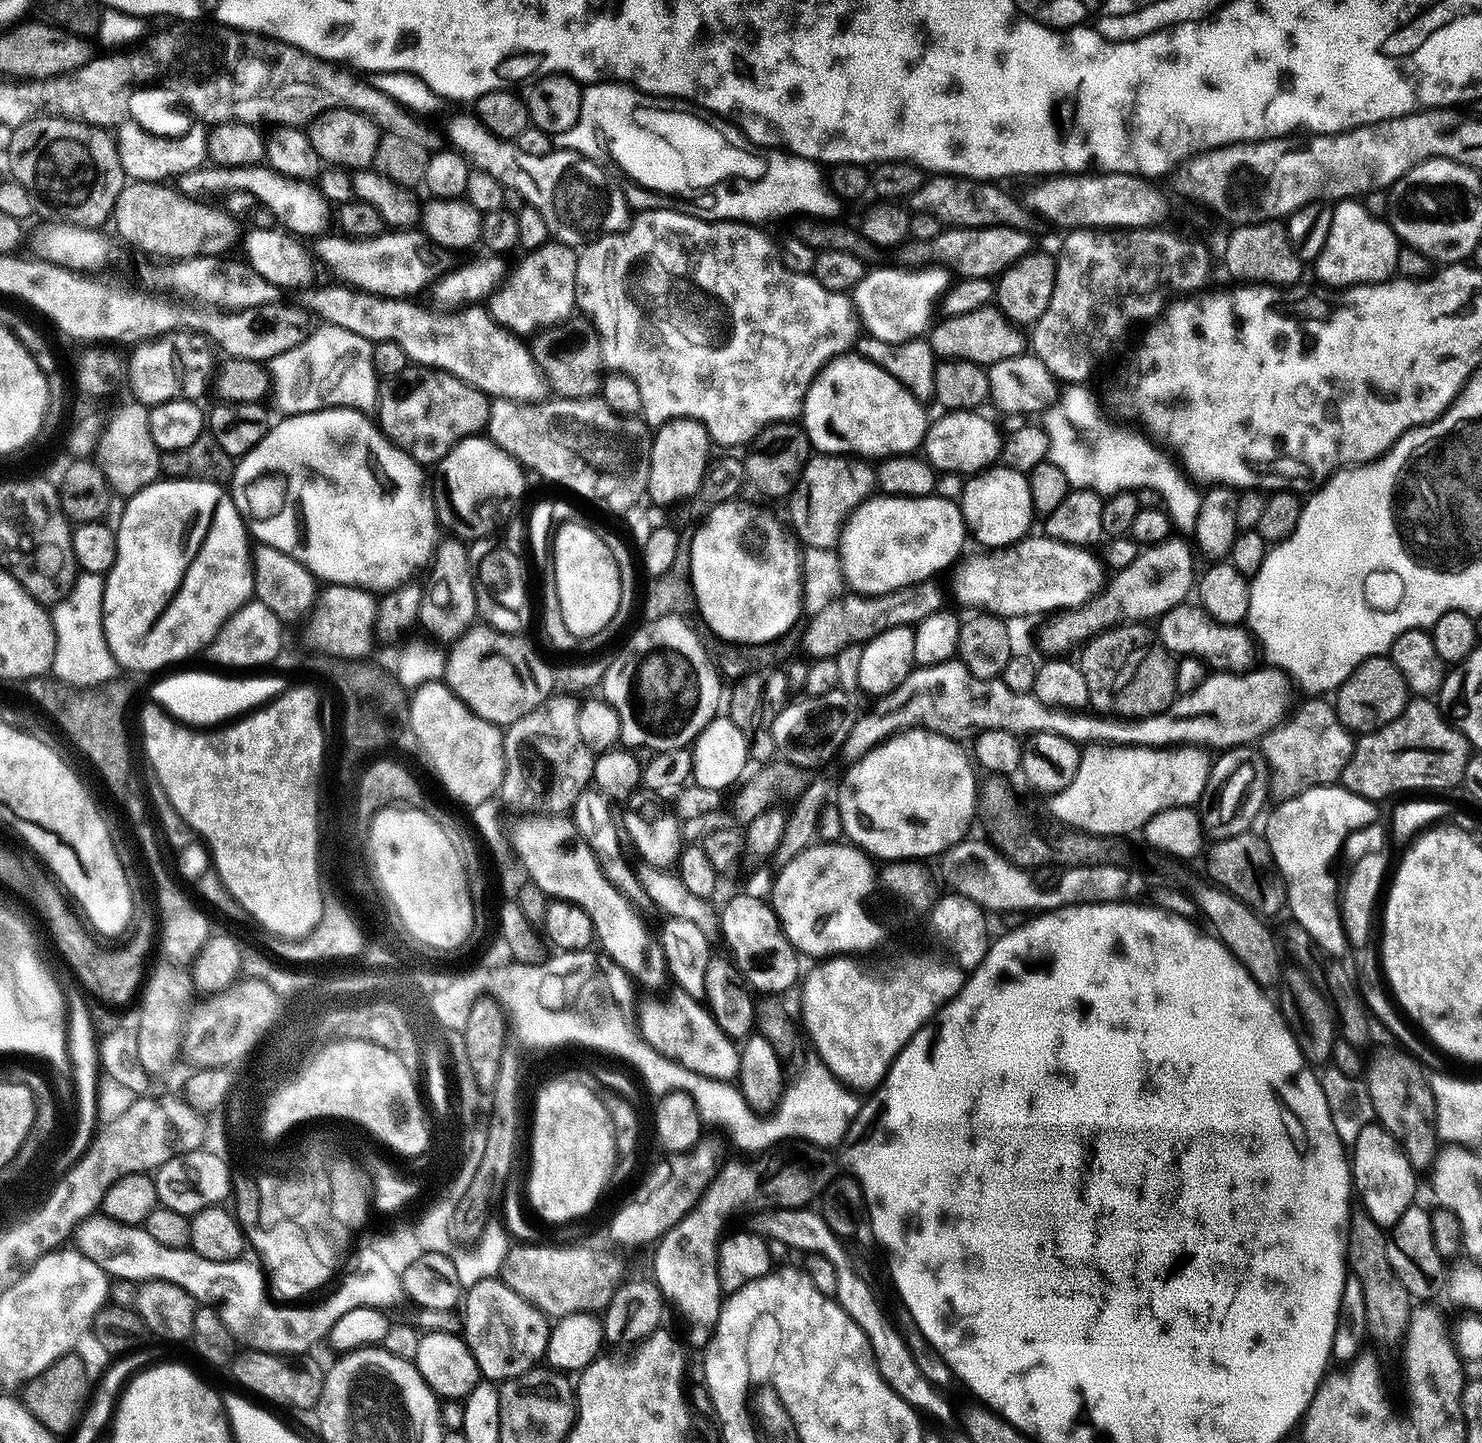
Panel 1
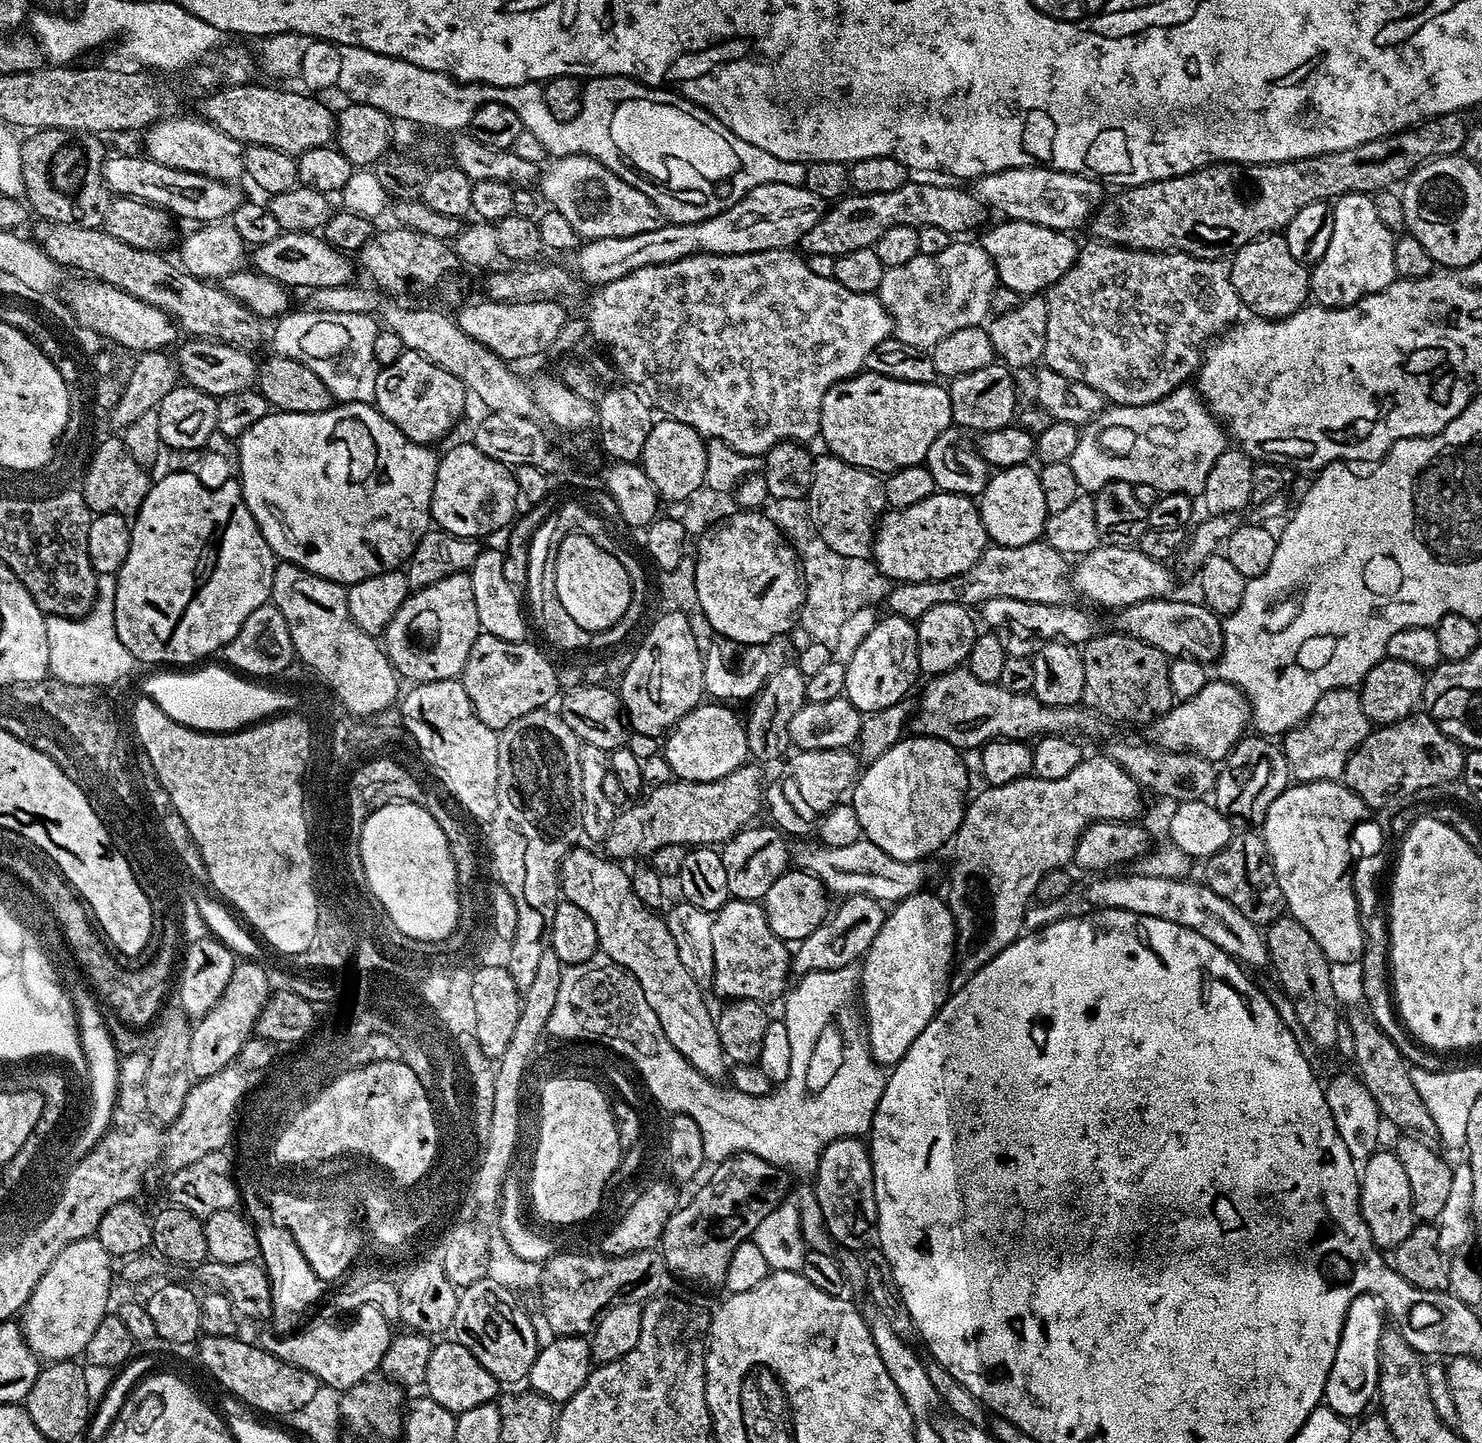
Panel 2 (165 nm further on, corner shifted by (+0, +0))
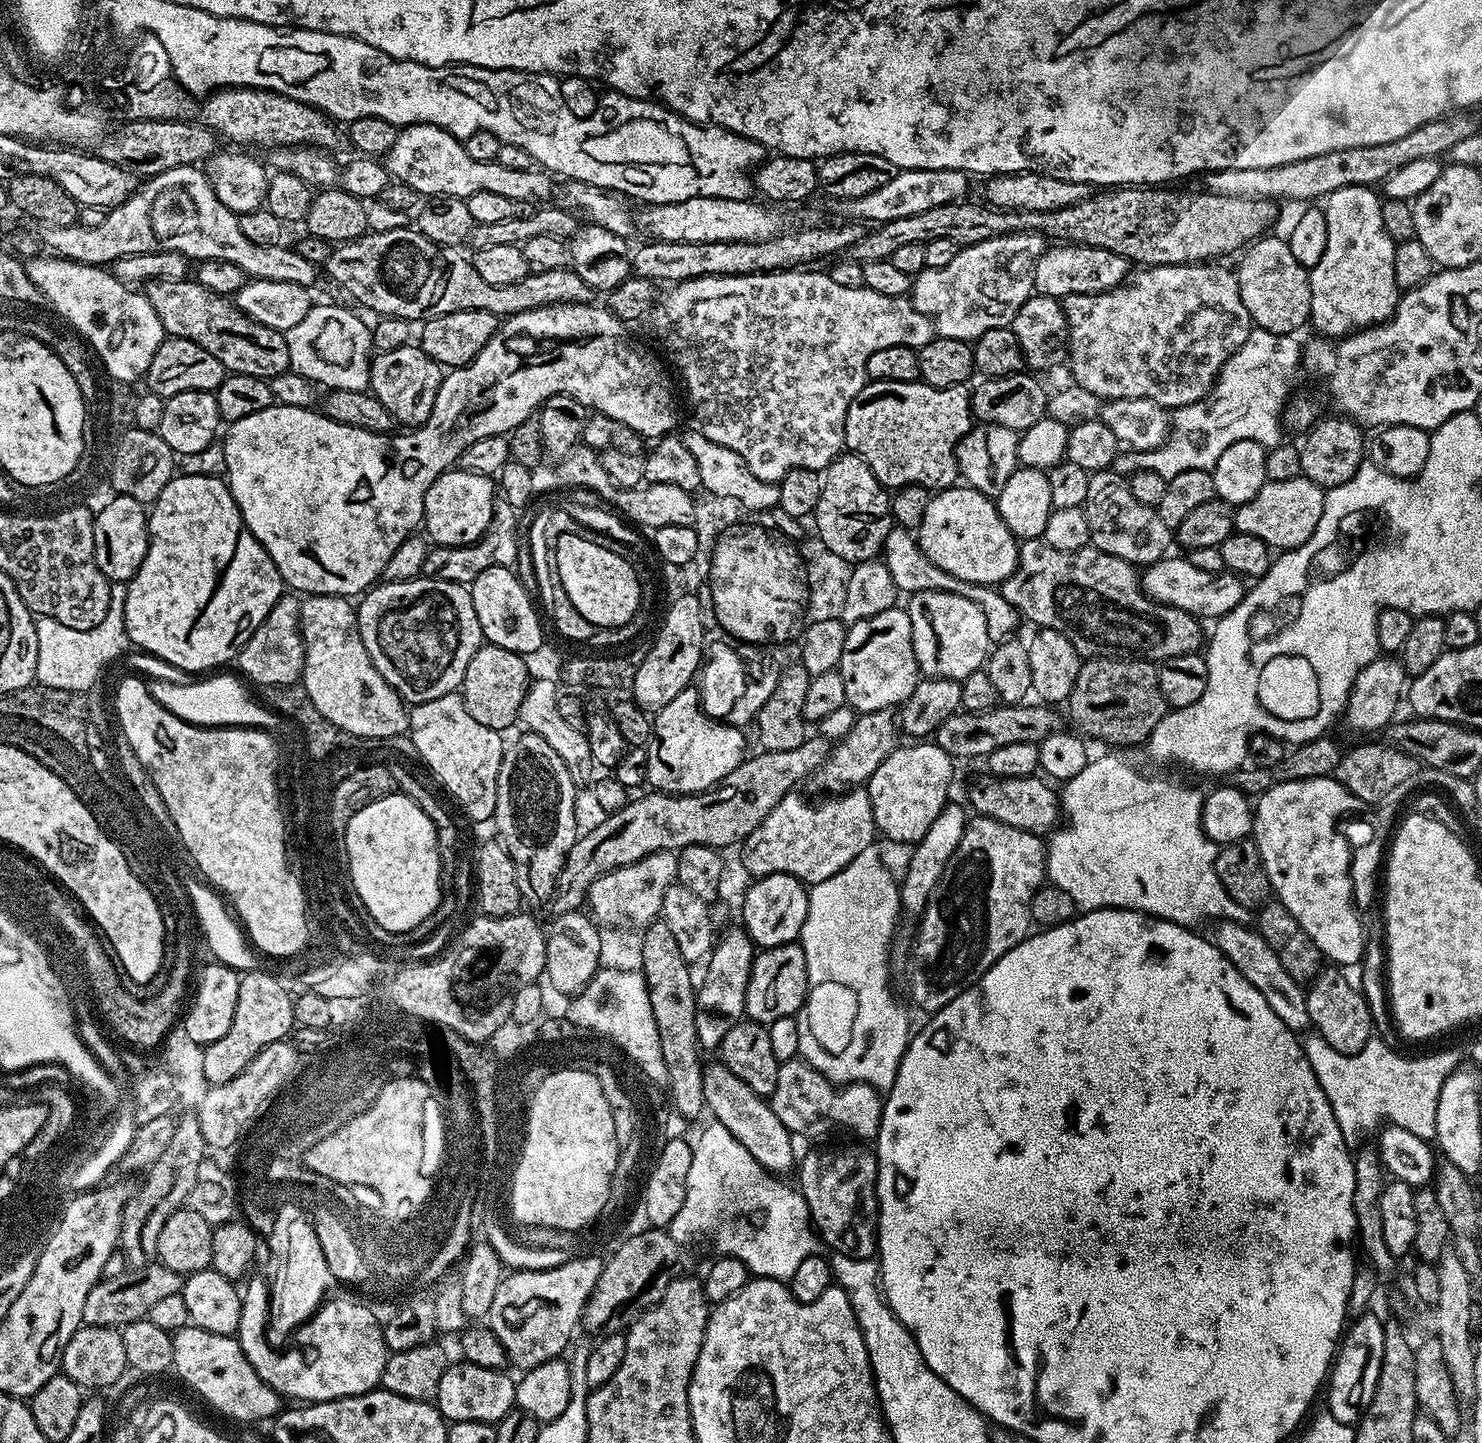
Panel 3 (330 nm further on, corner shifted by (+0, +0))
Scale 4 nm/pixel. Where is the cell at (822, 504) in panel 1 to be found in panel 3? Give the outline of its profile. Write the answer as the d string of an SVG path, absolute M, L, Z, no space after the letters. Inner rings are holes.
M841 454L827 468L823 469L822 494L818 498L818 506L814 513L815 520L815 535L838 558L848 561L853 566L864 560L875 560L883 553L886 534L890 534L890 530L894 526L889 489L878 482L874 470L870 470L870 466L862 457Z

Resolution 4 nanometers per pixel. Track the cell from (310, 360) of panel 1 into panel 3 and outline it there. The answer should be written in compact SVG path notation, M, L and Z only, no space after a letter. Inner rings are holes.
M317 303L288 333L286 346L290 350L291 371L302 374L317 386L331 390L358 390L368 388L368 375L374 349L372 329L363 324L348 308L336 304Z

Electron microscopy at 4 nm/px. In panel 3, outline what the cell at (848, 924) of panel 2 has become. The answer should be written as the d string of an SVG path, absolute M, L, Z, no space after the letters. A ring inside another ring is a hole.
M799 943L783 944L777 948L766 948L757 951L756 961L750 970L750 982L746 986L746 1002L744 1003L744 1016L749 1020L755 1020L762 1025L770 1025L778 1022L778 1018L796 1016L804 1005L808 996L808 967L806 966L806 954L800 949Z

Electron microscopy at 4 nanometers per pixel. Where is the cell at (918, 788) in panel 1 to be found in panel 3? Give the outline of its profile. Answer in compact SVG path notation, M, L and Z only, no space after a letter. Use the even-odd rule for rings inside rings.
M908 742L908 745L896 747L886 758L877 770L874 771L866 783L866 791L870 798L870 806L874 810L874 822L876 823L877 833L881 837L885 836L888 840L893 840L896 844L915 845L934 826L934 818L949 803L950 796L948 791L952 788L952 764L953 757L946 754L934 742Z

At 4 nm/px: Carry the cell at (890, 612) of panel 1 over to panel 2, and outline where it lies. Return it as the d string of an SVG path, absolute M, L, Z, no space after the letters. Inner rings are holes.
M1043 539L1030 542L1026 546L989 543L978 562L974 562L970 570L962 570L962 574L926 582L897 583L886 597L887 611L893 616L901 616L915 622L922 614L926 614L926 610L934 610L934 606L979 606L994 598L1018 598L1022 602L1063 604L1069 599L1069 578L1069 561L1058 550L1045 544Z

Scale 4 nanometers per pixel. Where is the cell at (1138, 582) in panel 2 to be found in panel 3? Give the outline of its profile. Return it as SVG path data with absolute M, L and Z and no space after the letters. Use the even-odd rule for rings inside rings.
M1175 554L1169 555L1163 560L1147 565L1140 576L1140 584L1144 592L1152 600L1159 604L1174 606L1178 610L1186 610L1186 614L1195 616L1201 621L1215 622L1221 616L1225 616L1238 602L1242 602L1246 591L1246 584L1241 577L1227 570L1222 572L1211 572L1210 570L1198 570L1187 560L1180 560Z

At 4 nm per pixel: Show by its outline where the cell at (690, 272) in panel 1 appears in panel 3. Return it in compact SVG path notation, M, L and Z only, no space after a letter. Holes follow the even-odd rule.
M789 270L789 271L787 271L787 272L755 272L755 273L754 273L754 274L746 274L746 275L745 275L745 276L703 276L703 277L702 277L702 278L694 278L694 279L693 279L693 280L684 280L684 281L682 281L682 282L681 282L681 283L680 283L680 284L673 284L673 285L671 285L671 287L669 287L669 288L668 288L668 289L667 289L667 291L665 291L665 292L668 292L668 293L666 293L666 294L665 294L665 296L664 296L664 297L662 297L662 295L661 295L661 296L660 296L660 297L659 297L659 300L658 300L658 303L657 303L657 304L656 304L656 305L655 305L655 307L653 307L653 308L652 308L652 309L651 309L651 312L650 312L650 318L652 318L652 332L653 332L653 334L654 334L654 335L656 335L656 336L657 336L657 338L658 338L658 339L660 339L660 344L661 344L661 346L662 346L662 347L664 347L664 352L665 352L665 354L666 354L666 355L668 355L668 356L669 356L669 358L670 358L670 359L672 359L672 364L673 364L673 366L674 366L674 367L676 367L676 372L677 372L677 373L676 373L676 372L675 372L675 375L676 375L676 376L677 376L677 377L678 377L678 380L679 380L679 376L678 376L678 375L680 375L680 380L681 380L681 382L682 382L682 383L684 383L684 388L685 388L685 390L686 390L686 391L688 391L688 404L689 404L689 406L690 406L690 407L692 407L692 416L693 416L693 418L694 418L694 419L696 419L696 422L694 422L694 424L695 424L695 427L696 427L696 428L697 428L697 429L699 429L699 430L700 430L700 432L701 432L701 433L702 433L702 434L704 434L704 435L705 435L705 437L706 437L706 438L708 438L708 439L709 439L709 440L711 440L711 442L716 442L716 443L717 443L717 444L718 444L718 445L720 445L720 446L724 446L724 447L726 447L726 448L727 448L727 449L729 449L729 450L732 450L732 451L734 451L734 453L736 453L736 454L738 454L738 455L741 455L741 456L742 456L742 458L743 458L743 459L744 459L744 460L745 460L745 462L746 462L746 466L748 466L748 467L749 467L749 468L750 468L750 472L751 472L751 474L754 474L754 476L755 476L755 477L756 477L756 478L758 478L758 479L760 479L760 480L761 480L761 481L762 481L762 482L764 482L764 483L766 483L766 484L773 484L773 485L775 485L775 484L776 484L776 483L777 483L777 482L778 482L778 481L780 481L780 480L781 480L781 479L782 479L782 477L783 477L783 476L784 476L784 475L786 475L786 473L788 473L788 472L789 472L789 471L790 471L790 470L794 470L794 469L795 469L795 468L805 468L805 469L806 469L806 470L814 470L814 471L815 471L815 472L820 472L820 471L821 471L821 470L823 470L823 469L825 469L825 468L827 468L827 467L828 467L828 465L829 465L829 464L831 464L831 463L832 463L832 461L833 461L833 460L835 460L835 459L836 459L836 457L837 457L837 456L839 456L839 455L841 455L841 453L843 453L843 452L844 452L844 451L845 451L845 446L844 446L844 423L845 423L845 422L846 422L846 410L850 410L850 402L851 402L851 401L852 401L852 400L853 400L853 399L854 399L854 398L855 398L855 396L856 396L856 395L857 395L857 394L858 394L858 390L862 390L862 389L863 389L863 388L864 388L864 386L865 386L865 383L866 383L866 381L867 381L867 380L868 380L868 375L867 375L867 374L866 374L866 362L867 362L867 361L868 361L868 359L869 359L869 358L870 358L870 354L874 354L874 350L886 350L886 349L887 349L887 348L889 348L889 347L890 347L890 346L906 346L906 347L907 347L907 348L915 348L915 349L917 349L917 350L918 350L918 349L919 349L919 348L921 348L921 347L922 347L922 346L926 346L926 342L930 342L930 341L931 341L931 340L933 340L933 338L934 338L934 331L933 331L933 319L932 319L932 318L931 318L931 317L929 317L929 316L927 316L927 315L926 315L926 314L922 314L922 313L919 313L919 312L918 312L918 310L916 310L916 309L915 309L915 306L913 306L913 305L912 305L912 302L911 302L911 299L908 299L908 298L905 298L905 297L902 297L902 296L887 296L887 295L886 295L886 294L874 294L874 290L870 290L870 289L869 289L869 288L866 288L866 287L863 287L863 288L851 288L851 287L850 287L850 286L841 286L841 285L840 285L840 284L839 284L839 282L834 282L834 278L833 278L833 277L832 277L832 275L831 275L831 274L829 274L829 273L828 273L828 272L827 272L827 271L824 271L824 272L812 272L812 271L816 271L816 270Z

